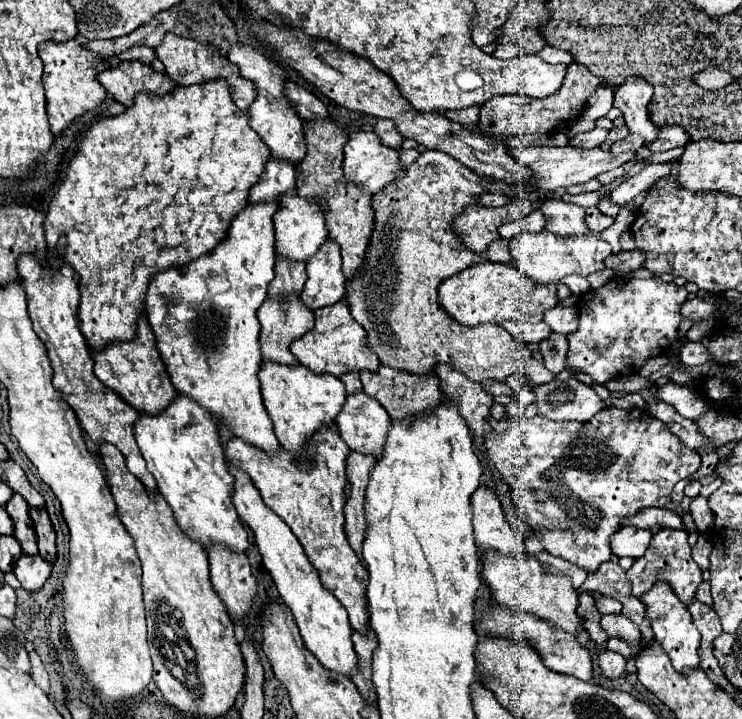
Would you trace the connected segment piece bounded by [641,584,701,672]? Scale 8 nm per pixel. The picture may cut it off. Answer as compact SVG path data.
M655 584L655 588L651 588L649 592L643 594L643 604L645 604L645 618L651 620L651 628L655 632L655 640L661 644L661 648L667 652L667 656L673 662L673 668L677 672L683 672L685 668L699 668L699 656L697 656L697 648L699 648L699 630L695 628L691 614L687 610L687 606L673 594L673 590L667 584Z

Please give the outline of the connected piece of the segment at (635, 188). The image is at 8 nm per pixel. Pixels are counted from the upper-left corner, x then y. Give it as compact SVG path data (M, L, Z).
M651 164L651 166L645 166L635 176L623 180L619 184L619 188L615 188L609 194L609 200L611 200L611 204L627 206L627 204L631 204L635 200L635 196L639 196L641 192L647 192L663 176L667 176L667 164Z

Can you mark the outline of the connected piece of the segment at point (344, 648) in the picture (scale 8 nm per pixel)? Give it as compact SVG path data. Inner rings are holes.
M229 464L229 472L233 472L233 476L235 476L233 504L235 504L241 520L245 524L249 524L251 530L255 532L255 542L263 556L263 564L265 564L267 572L271 574L283 602L293 612L293 618L299 626L299 632L301 632L301 638L303 638L307 650L311 650L327 670L351 678L357 672L357 652L355 652L353 640L351 640L353 628L349 624L347 610L321 584L321 578L319 578L317 570L309 564L309 558L305 556L303 546L299 544L297 536L271 508L267 508L263 504L263 498L257 492L257 488L253 486L253 482L249 480L249 476L231 464Z

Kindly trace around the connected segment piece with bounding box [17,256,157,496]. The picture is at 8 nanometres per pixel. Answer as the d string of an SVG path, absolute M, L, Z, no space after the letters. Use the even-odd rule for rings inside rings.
M21 256L19 258L19 284L25 288L27 294L27 306L29 306L29 318L33 322L33 330L47 346L47 356L51 360L51 366L55 370L53 386L61 392L63 400L75 410L83 430L89 434L89 438L101 446L103 442L113 444L121 450L121 454L127 460L127 468L131 474L135 474L145 490L155 496L157 484L151 476L151 472L145 466L145 460L141 456L141 450L135 442L135 422L139 420L139 412L131 408L127 402L123 402L115 392L111 392L107 386L103 386L95 372L93 372L93 358L91 350L85 342L85 336L79 330L79 276L73 272L71 266L61 266L59 270L51 268L49 262L39 262L35 256Z

